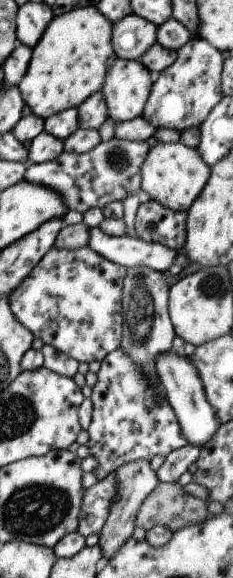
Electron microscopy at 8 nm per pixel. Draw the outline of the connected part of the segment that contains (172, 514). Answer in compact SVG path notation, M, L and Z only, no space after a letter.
M158 482L141 502L134 527L147 531L155 526L165 526L173 533L207 518L206 505L205 501L183 493L178 483Z

